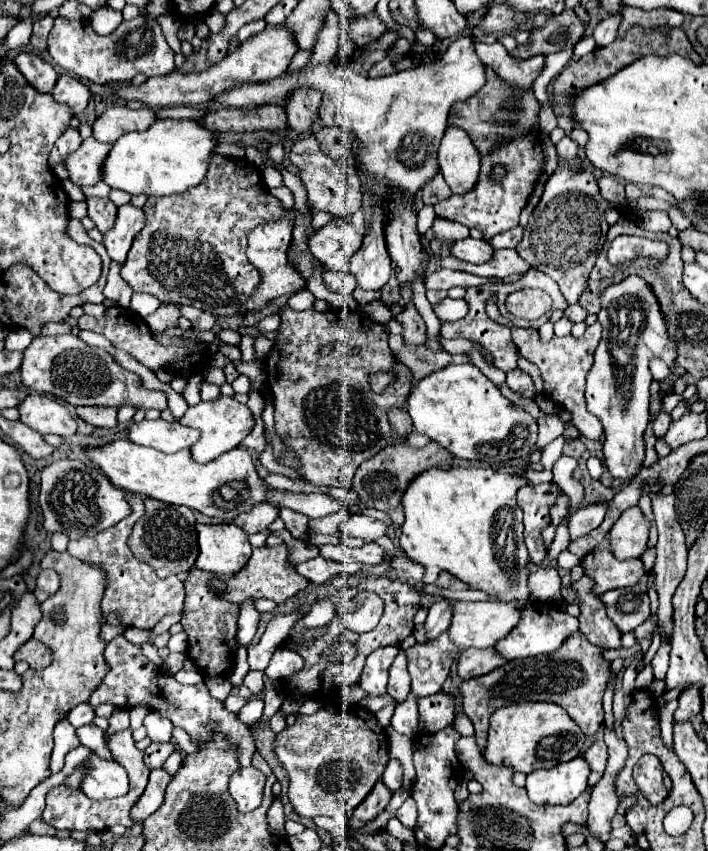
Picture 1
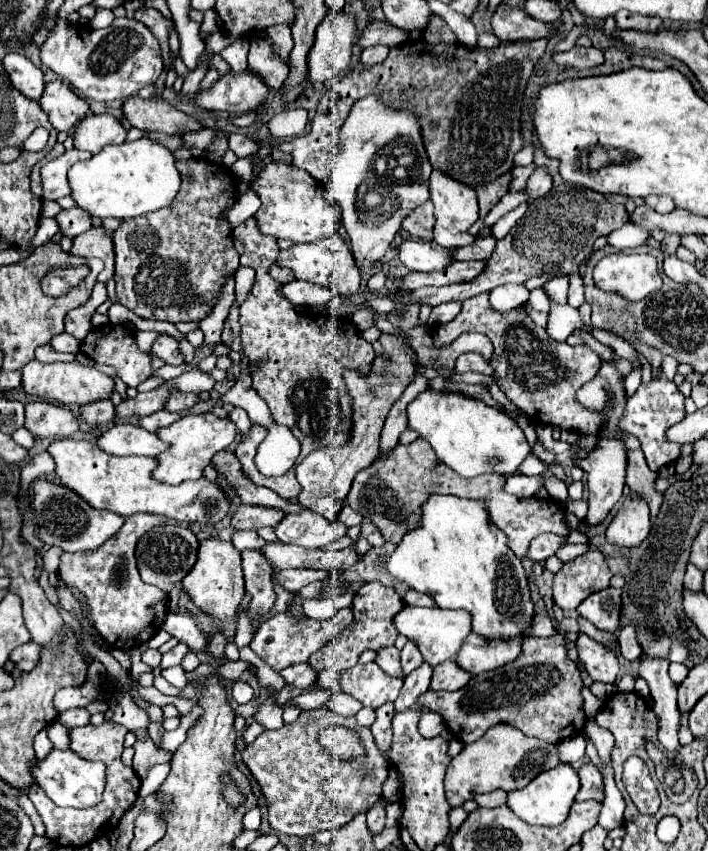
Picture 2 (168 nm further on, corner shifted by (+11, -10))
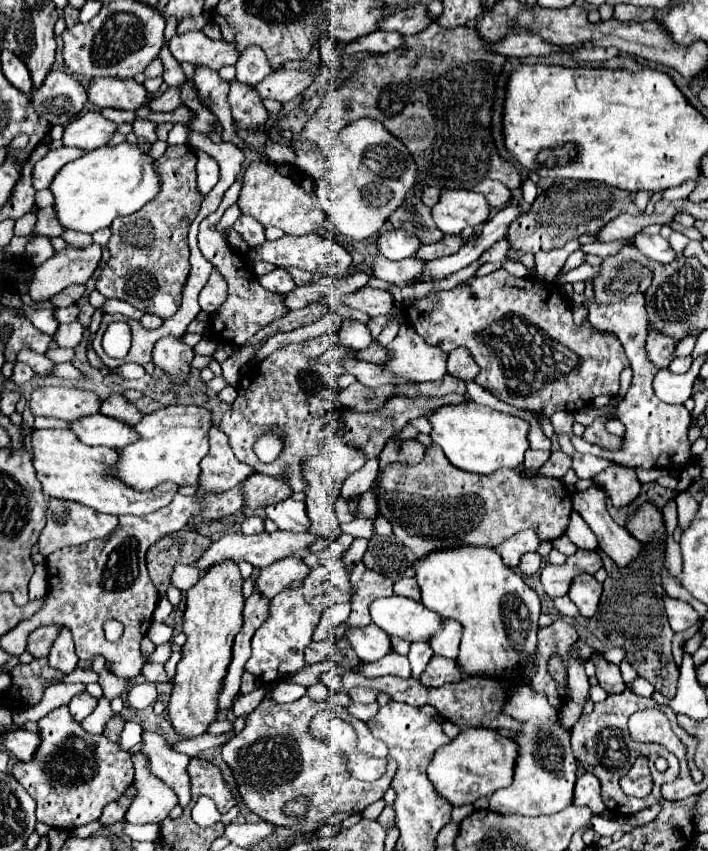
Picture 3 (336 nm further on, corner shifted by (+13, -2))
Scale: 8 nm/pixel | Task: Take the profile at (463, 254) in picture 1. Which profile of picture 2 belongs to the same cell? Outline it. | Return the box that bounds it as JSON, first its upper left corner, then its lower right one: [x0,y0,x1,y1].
[399,240,453,272]

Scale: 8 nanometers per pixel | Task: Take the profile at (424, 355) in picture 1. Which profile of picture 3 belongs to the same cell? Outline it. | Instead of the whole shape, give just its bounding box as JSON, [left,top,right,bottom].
[371,444,571,558]

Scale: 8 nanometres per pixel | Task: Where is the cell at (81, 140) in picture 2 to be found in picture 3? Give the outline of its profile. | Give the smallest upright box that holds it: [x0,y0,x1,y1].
[63,110,117,150]

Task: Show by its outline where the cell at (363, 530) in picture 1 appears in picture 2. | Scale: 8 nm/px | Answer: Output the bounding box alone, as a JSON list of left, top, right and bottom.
[275,510,347,548]

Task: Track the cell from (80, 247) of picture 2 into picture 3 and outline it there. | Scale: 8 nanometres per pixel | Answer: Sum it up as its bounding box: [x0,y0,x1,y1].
[29,244,103,300]

